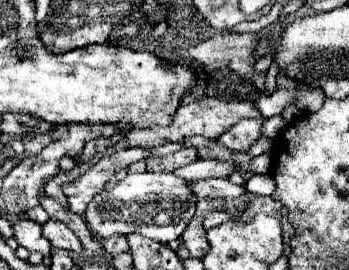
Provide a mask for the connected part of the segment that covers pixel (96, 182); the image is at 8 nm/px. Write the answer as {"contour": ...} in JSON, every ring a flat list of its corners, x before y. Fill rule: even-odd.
{"contour":[[127,148,127,150,119,150,113,154,105,154,95,166,91,166,85,174,81,174,75,180,69,180,61,186,69,208,77,214,85,212,85,206,91,202,91,196,95,196,95,192,99,192,105,182,121,168,127,168,131,162,147,158,147,150,143,148]]}

